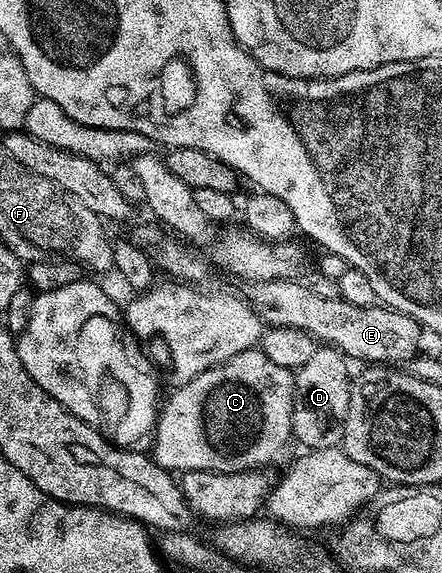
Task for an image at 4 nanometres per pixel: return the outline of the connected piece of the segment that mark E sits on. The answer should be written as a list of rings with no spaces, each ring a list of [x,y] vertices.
[[[301,279],[292,280],[258,280],[250,288],[248,295],[249,307],[257,312],[263,325],[271,328],[302,328],[307,334],[314,337],[315,341],[326,346],[333,346],[346,355],[351,361],[368,360],[374,366],[394,366],[399,362],[408,361],[419,355],[418,343],[422,340],[424,329],[418,321],[413,320],[408,314],[397,312],[394,308],[385,306],[356,306],[347,300],[322,298],[314,292],[309,283],[301,284]]]

